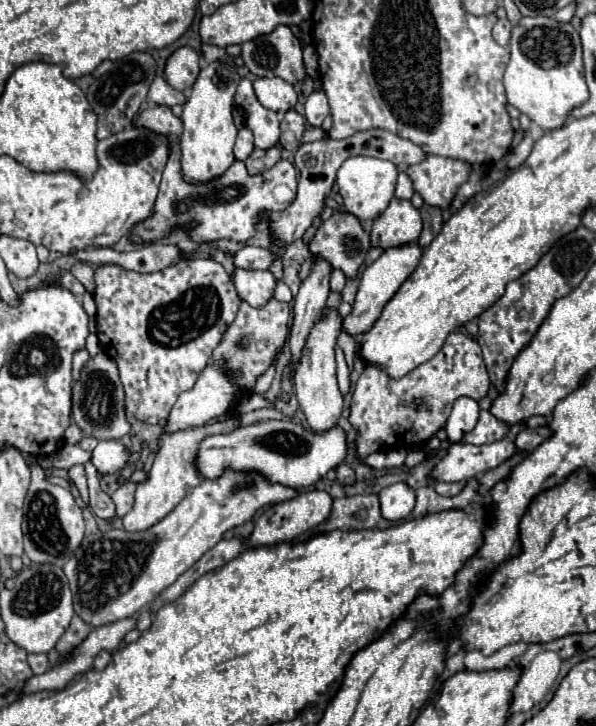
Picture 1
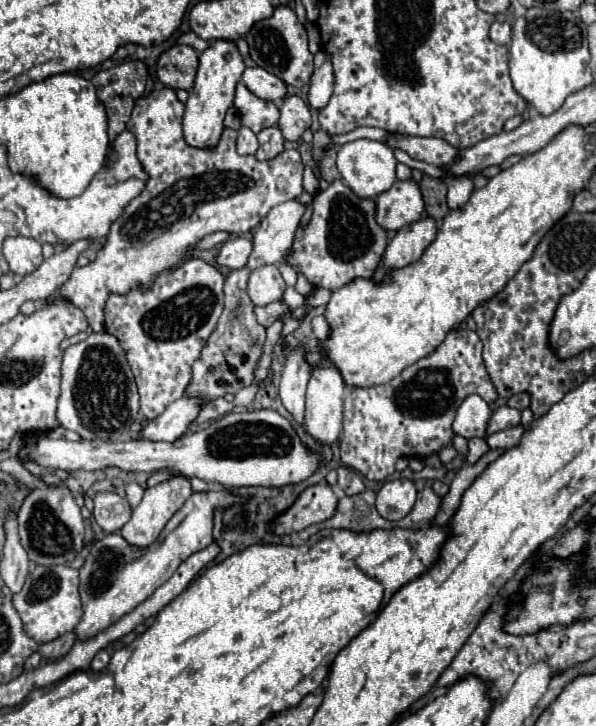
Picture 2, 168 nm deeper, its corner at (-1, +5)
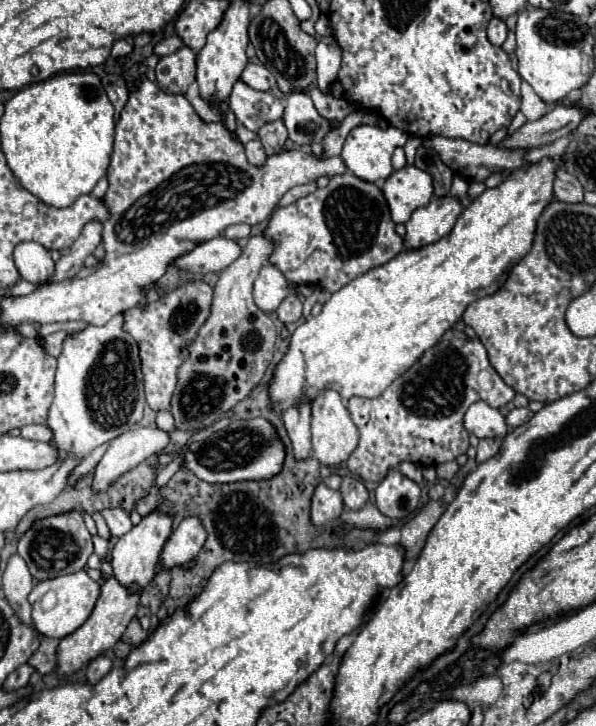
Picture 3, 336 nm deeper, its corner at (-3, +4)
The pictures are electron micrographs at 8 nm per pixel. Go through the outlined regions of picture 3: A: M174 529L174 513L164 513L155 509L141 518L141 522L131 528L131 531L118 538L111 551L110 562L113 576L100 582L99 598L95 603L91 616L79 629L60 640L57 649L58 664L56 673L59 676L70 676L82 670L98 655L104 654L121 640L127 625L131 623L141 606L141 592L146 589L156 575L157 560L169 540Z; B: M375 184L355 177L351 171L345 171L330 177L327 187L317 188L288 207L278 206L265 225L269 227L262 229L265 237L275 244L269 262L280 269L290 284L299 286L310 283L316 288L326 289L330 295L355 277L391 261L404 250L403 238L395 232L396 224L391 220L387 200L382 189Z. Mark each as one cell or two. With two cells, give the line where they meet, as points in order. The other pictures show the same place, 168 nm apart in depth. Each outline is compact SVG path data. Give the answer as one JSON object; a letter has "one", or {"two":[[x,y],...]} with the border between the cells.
{"A":{"two":[[113,576],[132,591],[141,590]]},"B":"one"}

